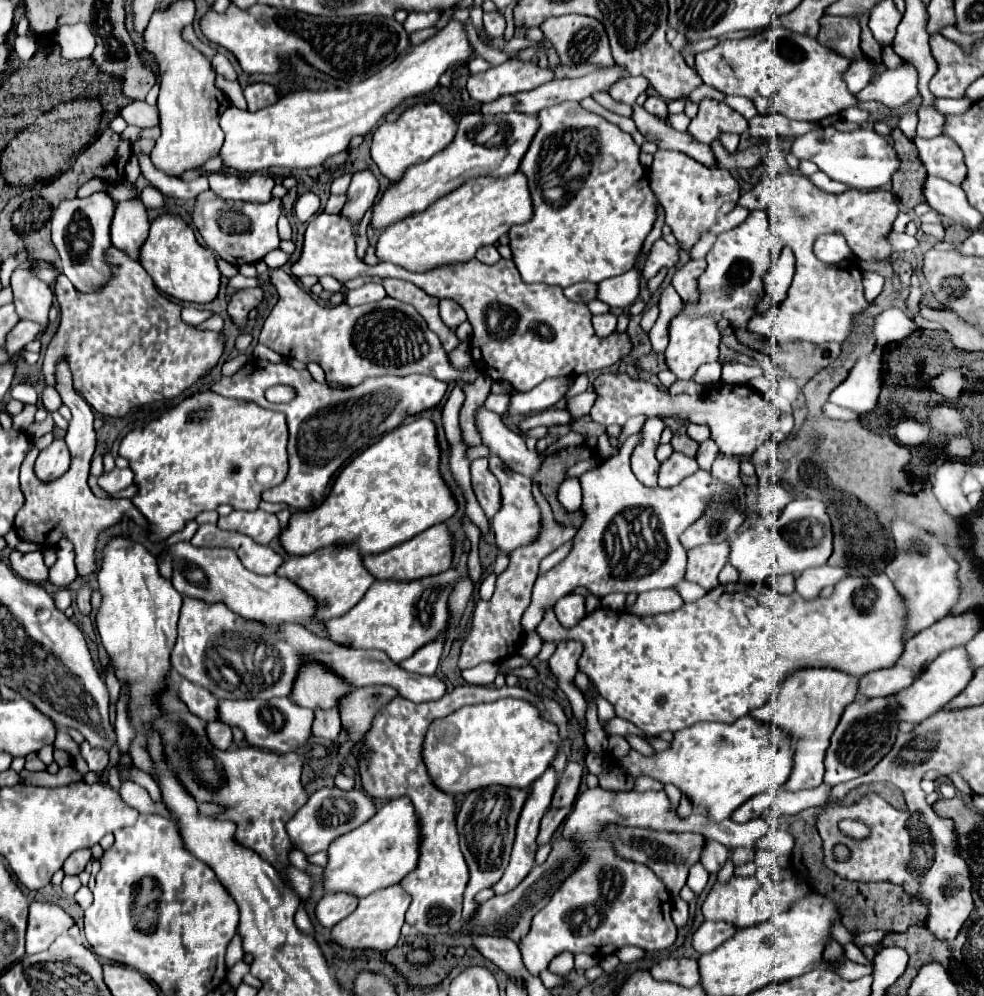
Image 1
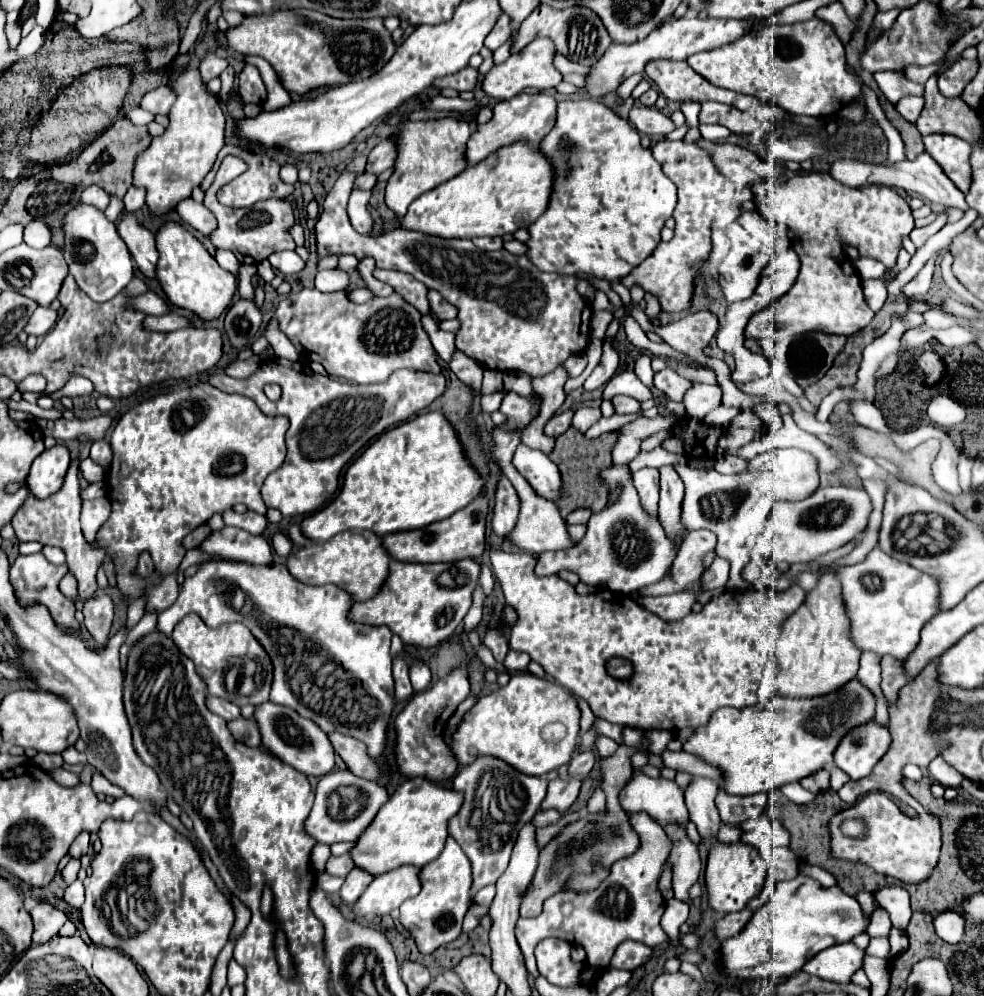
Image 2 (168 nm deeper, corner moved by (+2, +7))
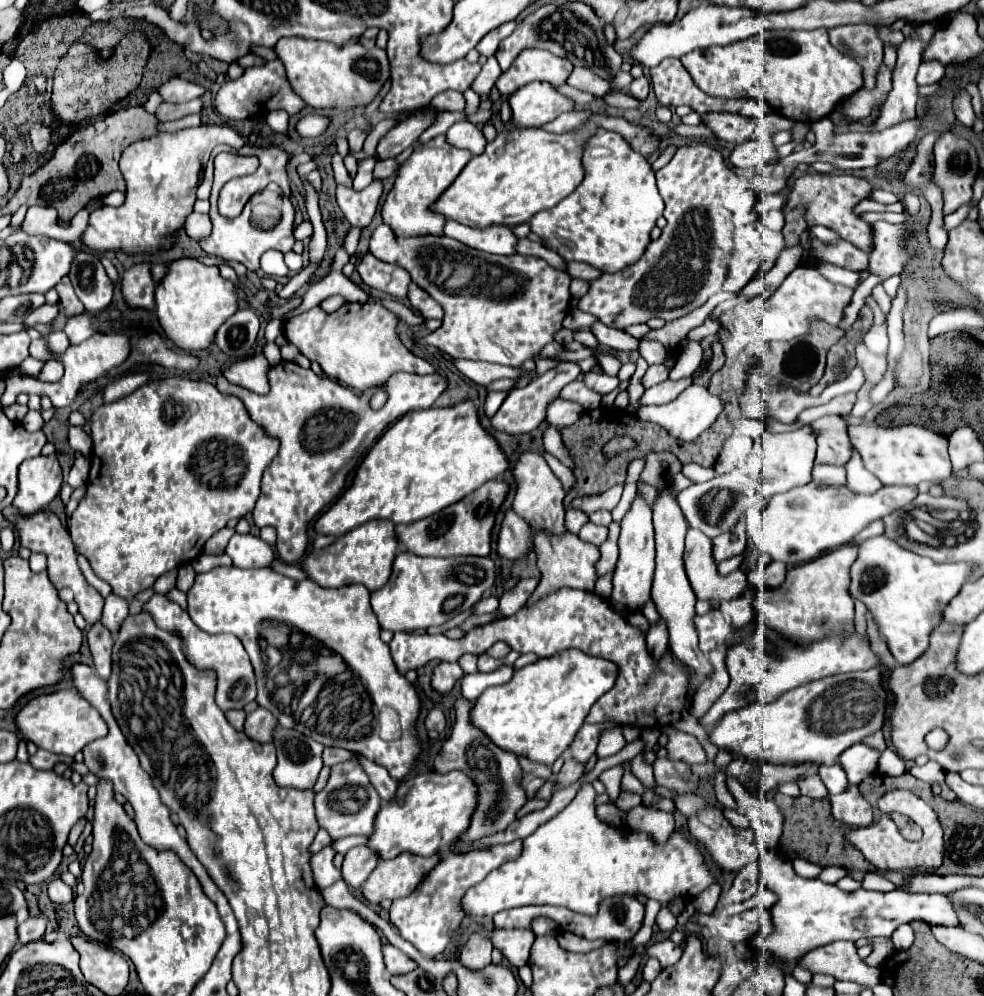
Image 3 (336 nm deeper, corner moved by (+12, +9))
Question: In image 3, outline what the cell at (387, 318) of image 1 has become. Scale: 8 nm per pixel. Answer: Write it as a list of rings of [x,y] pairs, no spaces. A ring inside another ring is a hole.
[[[343,304],[337,312],[327,314],[319,306],[303,312],[297,318],[285,322],[285,336],[295,344],[301,354],[311,362],[319,362],[323,372],[339,382],[345,382],[353,390],[371,390],[377,388],[370,404],[379,410],[387,401],[387,393],[380,389],[389,376],[395,372],[415,372],[415,374],[433,374],[435,368],[411,354],[397,336],[397,316],[383,308],[381,304]]]

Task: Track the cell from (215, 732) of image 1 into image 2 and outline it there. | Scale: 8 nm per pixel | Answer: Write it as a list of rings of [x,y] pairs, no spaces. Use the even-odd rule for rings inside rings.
[[[237,718],[227,722],[227,728],[231,732],[231,736],[247,746],[259,746],[261,744],[261,736],[259,736],[259,728],[255,724],[253,718],[245,720],[245,718]]]

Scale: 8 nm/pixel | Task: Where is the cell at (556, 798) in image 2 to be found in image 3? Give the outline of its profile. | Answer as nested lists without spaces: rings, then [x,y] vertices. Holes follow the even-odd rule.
[[[565,758],[565,764],[563,764],[561,772],[555,776],[555,780],[559,782],[559,788],[563,788],[563,786],[567,786],[567,784],[571,784],[575,780],[579,780],[583,776],[583,772],[585,772],[583,768],[585,768],[585,764],[577,762],[575,758]]]

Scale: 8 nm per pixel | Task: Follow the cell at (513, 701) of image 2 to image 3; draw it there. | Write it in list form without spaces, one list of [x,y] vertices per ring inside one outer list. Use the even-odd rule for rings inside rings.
[[[563,650],[517,670],[507,684],[487,688],[475,702],[473,724],[499,748],[527,754],[539,764],[553,764],[573,742],[591,706],[613,688],[617,666],[581,650]]]

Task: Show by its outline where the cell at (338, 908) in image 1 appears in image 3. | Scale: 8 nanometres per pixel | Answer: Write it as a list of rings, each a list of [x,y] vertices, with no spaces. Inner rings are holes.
[[[367,846],[351,848],[343,860],[343,868],[341,868],[343,880],[353,888],[361,888],[363,882],[369,878],[369,874],[379,864],[379,860],[381,860],[379,854]]]

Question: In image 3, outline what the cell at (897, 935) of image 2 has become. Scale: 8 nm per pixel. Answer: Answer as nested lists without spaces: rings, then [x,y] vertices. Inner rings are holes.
[[[775,848],[761,852],[759,870],[765,878],[767,888],[779,896],[779,902],[771,908],[775,934],[766,937],[757,934],[751,938],[749,945],[757,953],[763,949],[769,950],[771,956],[787,964],[795,962],[801,954],[809,950],[837,940],[859,940],[869,936],[889,938],[897,926],[913,920],[923,920],[937,926],[955,926],[955,910],[951,910],[951,902],[947,902],[945,894],[909,894],[905,890],[871,892],[863,888],[855,892],[843,892],[835,884],[825,884],[817,878],[807,880],[797,876],[791,860],[783,854],[777,854]]]

